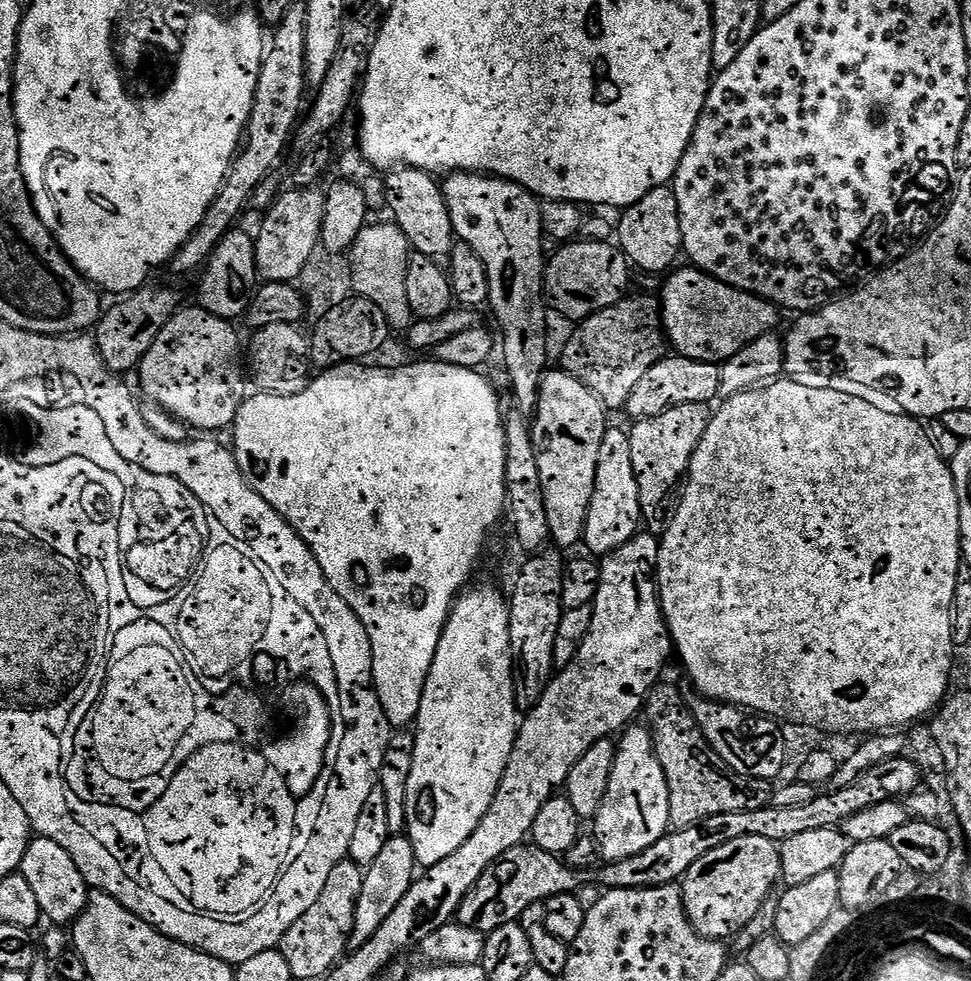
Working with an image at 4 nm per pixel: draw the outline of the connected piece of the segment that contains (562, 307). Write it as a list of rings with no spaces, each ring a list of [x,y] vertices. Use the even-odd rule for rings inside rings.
[[[576,238],[571,242],[565,243],[563,246],[557,247],[560,248],[556,253],[551,253],[550,259],[547,261],[545,270],[544,270],[544,291],[546,293],[547,299],[550,301],[552,299],[552,304],[565,316],[566,319],[572,320],[571,322],[579,322],[585,320],[587,316],[592,316],[596,312],[601,312],[606,310],[610,306],[617,304],[619,300],[623,300],[626,293],[629,291],[628,288],[628,268],[630,269],[630,261],[623,252],[620,251],[619,247],[615,243],[609,242],[607,240],[589,240],[585,238]]]

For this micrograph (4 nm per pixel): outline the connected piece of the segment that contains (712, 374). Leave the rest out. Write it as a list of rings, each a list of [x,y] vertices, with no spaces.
[[[679,354],[669,355],[646,370],[646,375],[638,381],[638,386],[634,386],[630,394],[626,412],[632,415],[633,421],[638,421],[654,418],[674,406],[712,402],[718,396],[720,371],[717,365],[706,364],[703,360],[689,360],[687,356]]]

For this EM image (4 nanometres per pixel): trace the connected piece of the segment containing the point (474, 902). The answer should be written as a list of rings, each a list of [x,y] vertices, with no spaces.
[[[525,842],[506,850],[494,865],[494,871],[484,873],[476,887],[456,911],[455,919],[462,927],[476,928],[482,933],[493,932],[498,926],[517,923],[526,906],[539,904],[558,894],[579,893],[585,873],[574,870],[557,853],[547,852],[537,844]]]

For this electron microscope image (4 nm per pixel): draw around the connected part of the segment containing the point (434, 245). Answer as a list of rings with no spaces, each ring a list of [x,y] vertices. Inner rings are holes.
[[[397,165],[385,176],[386,198],[394,214],[393,219],[408,236],[409,245],[434,261],[447,259],[452,253],[455,232],[439,181],[429,172],[404,165]]]

